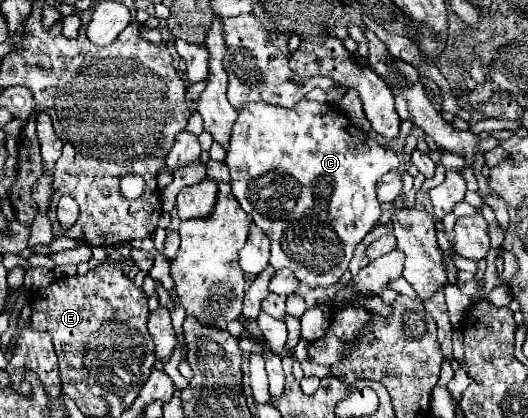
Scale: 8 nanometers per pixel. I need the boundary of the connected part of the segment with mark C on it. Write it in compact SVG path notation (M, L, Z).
M306 99L290 109L264 101L244 103L232 125L230 149L224 161L230 167L232 193L242 209L254 219L254 225L258 225L272 241L270 265L276 269L288 267L310 287L332 285L344 275L356 245L380 217L380 203L376 199L380 177L400 165L400 159L392 149L360 131L342 111L328 103Z

